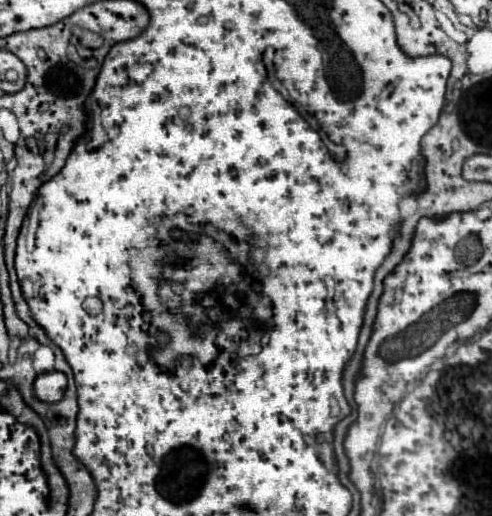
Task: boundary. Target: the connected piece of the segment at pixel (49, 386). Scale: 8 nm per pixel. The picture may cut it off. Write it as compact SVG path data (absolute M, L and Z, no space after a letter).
M52 370L52 372L40 374L36 378L34 392L44 402L58 402L64 396L66 386L68 386L66 374L64 372L58 372L58 370Z

